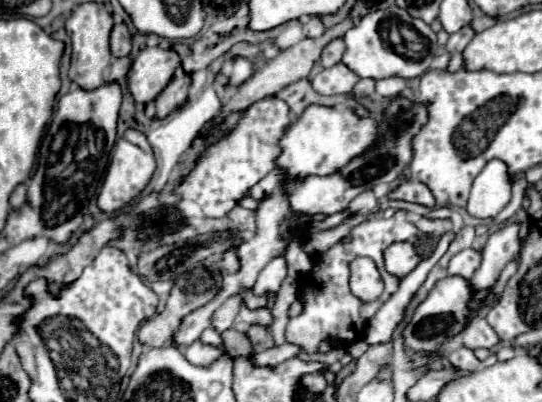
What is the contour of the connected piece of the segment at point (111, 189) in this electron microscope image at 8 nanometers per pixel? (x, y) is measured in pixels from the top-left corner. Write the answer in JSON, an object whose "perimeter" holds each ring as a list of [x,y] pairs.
{"perimeter":[[[135,129],[125,131],[125,135],[117,139],[111,151],[111,165],[109,165],[103,189],[99,193],[99,199],[97,199],[99,209],[105,213],[117,213],[123,207],[127,207],[139,195],[139,183],[141,183],[141,191],[147,187],[153,171],[155,171],[155,159],[153,159],[153,151],[145,135]]]}

